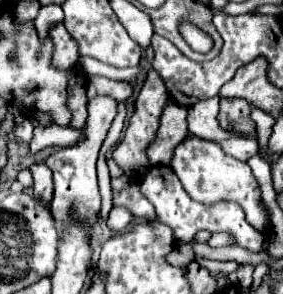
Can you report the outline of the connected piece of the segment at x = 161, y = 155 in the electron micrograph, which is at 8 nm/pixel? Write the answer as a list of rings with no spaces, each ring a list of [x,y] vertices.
[[[169,101],[161,115],[161,125],[157,129],[157,139],[149,147],[149,159],[153,165],[171,165],[171,151],[189,135],[187,131],[187,109]]]

